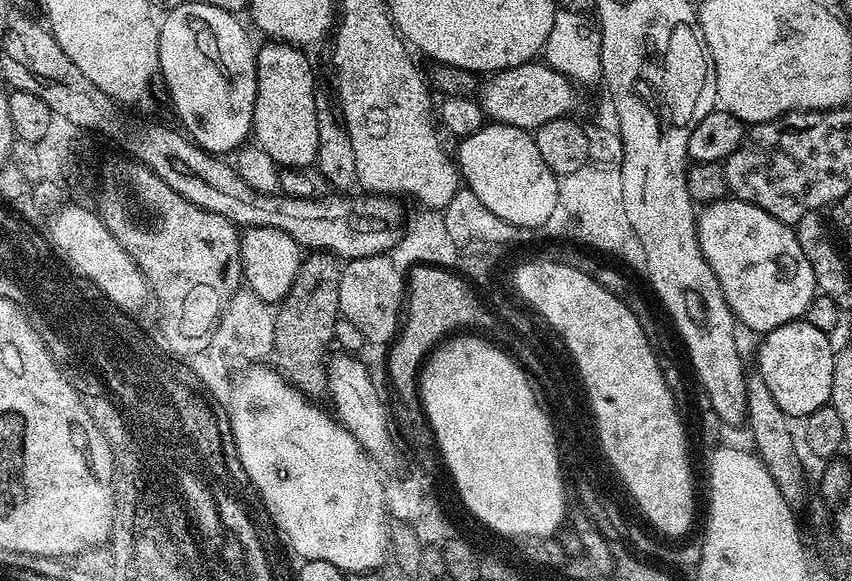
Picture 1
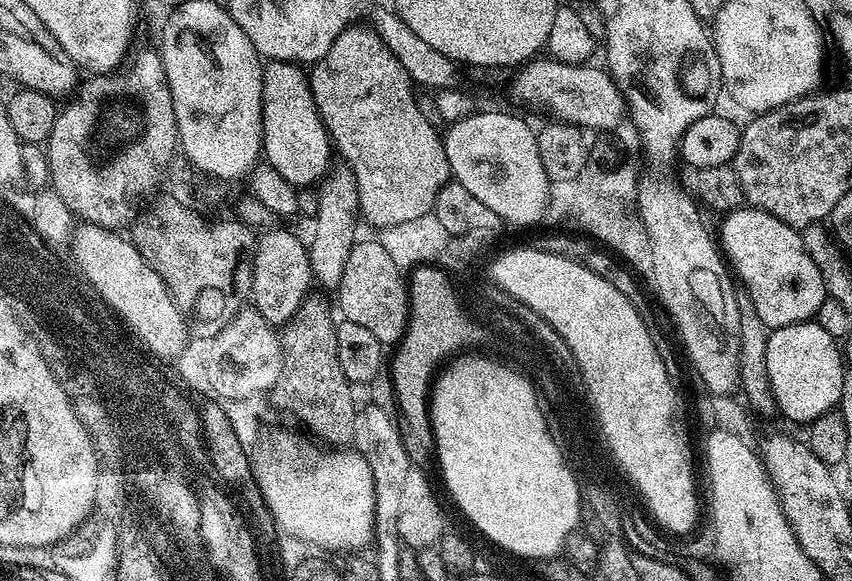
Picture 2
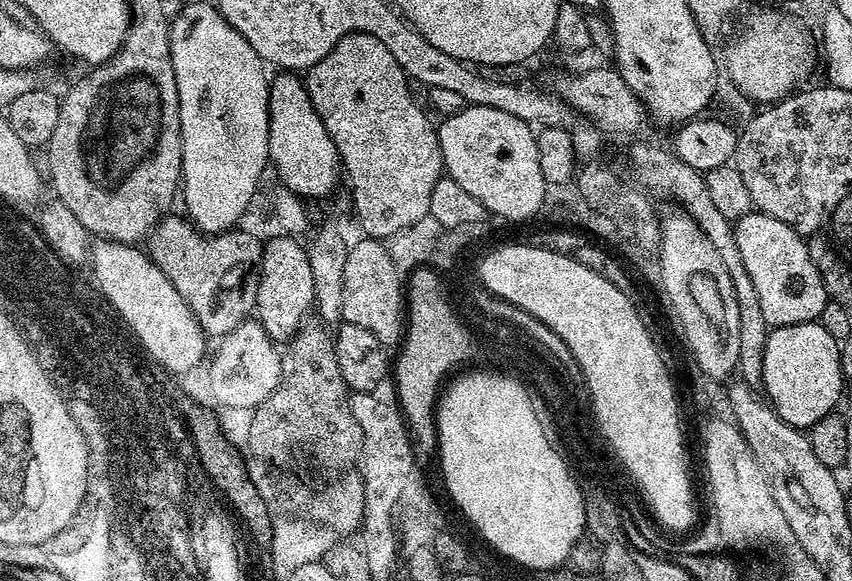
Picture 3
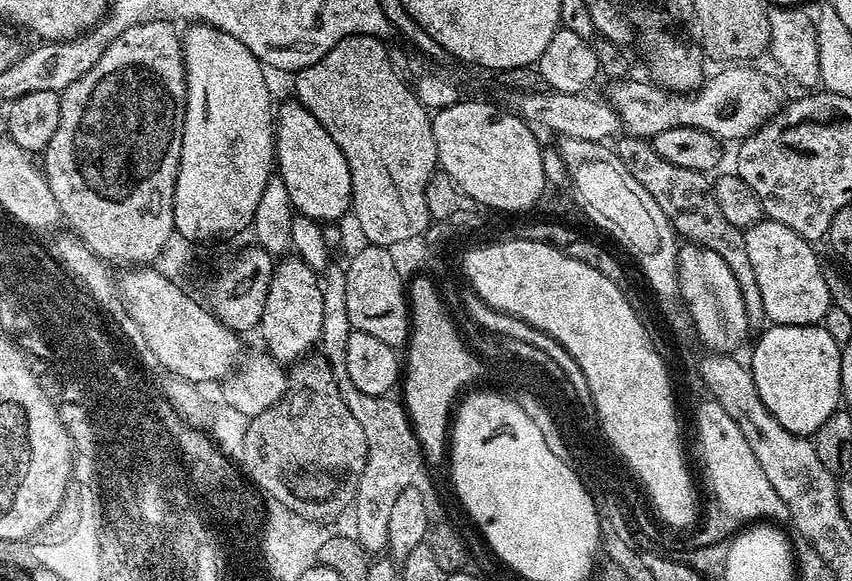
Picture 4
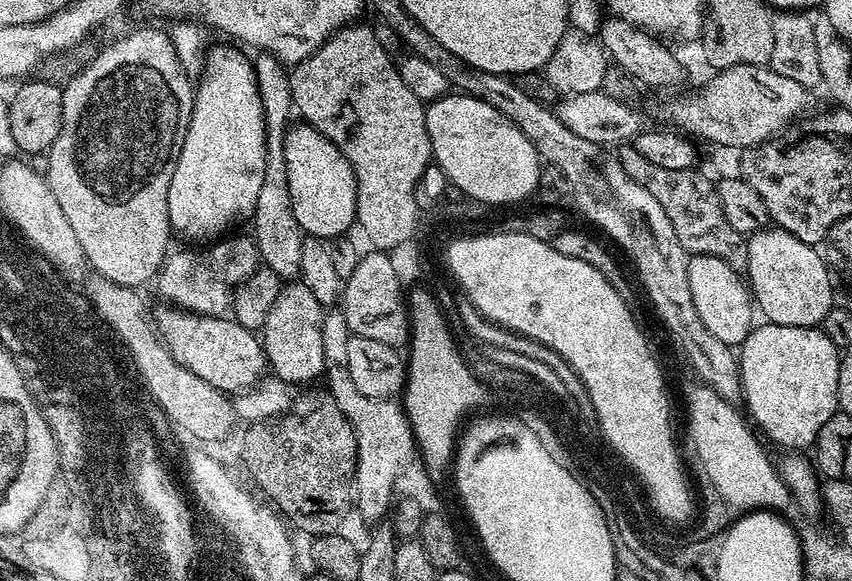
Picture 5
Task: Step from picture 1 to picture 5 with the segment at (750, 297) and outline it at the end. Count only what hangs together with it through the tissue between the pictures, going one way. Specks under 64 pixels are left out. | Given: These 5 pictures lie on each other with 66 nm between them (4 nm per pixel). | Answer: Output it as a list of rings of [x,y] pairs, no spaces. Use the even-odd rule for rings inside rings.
[[[769,226],[747,237],[747,283],[754,297],[755,307],[770,324],[815,328],[823,325],[826,314],[834,307],[832,280],[825,257],[815,247],[786,230]]]

